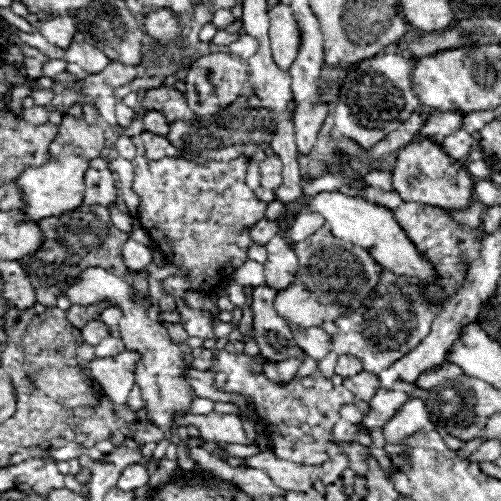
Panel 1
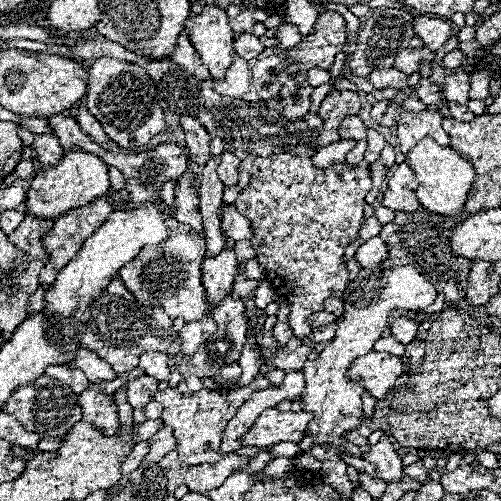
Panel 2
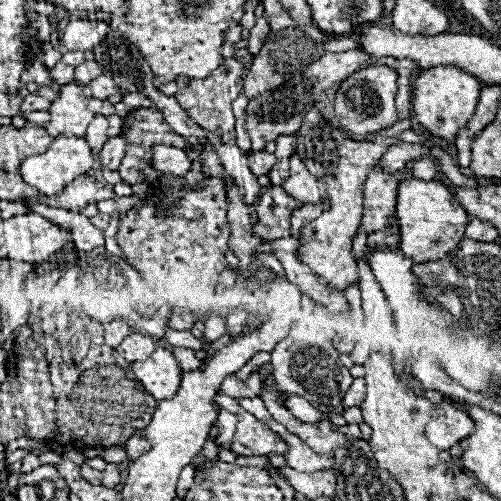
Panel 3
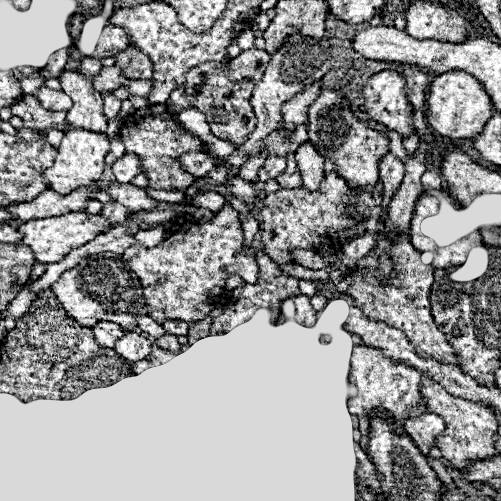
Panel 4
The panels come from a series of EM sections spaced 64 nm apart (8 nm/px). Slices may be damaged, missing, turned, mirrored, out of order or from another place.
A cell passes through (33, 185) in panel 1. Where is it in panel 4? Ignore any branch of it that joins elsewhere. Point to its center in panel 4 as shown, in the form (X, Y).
(82, 155)

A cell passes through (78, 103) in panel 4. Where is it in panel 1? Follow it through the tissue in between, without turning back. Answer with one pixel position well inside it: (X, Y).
(73, 132)

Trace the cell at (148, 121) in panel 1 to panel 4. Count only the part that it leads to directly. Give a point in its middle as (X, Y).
(124, 170)

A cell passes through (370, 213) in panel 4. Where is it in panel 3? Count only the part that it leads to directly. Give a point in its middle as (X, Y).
(274, 207)

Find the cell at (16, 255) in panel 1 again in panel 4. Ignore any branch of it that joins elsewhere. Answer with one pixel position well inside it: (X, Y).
(50, 240)

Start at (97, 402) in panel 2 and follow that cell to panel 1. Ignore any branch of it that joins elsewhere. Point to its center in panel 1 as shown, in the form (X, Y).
(409, 419)

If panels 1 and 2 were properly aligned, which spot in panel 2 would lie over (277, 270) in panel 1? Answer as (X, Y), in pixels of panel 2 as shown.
(223, 270)

